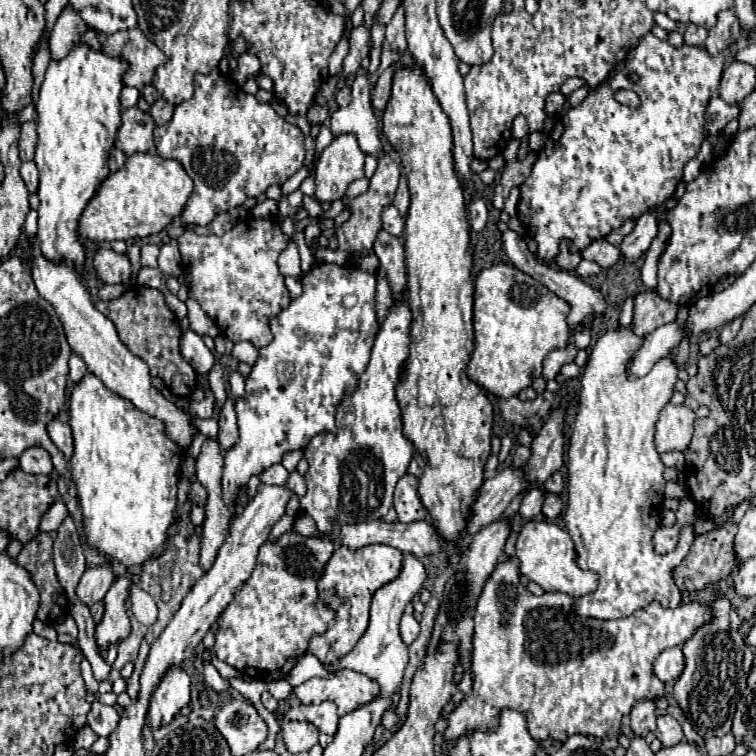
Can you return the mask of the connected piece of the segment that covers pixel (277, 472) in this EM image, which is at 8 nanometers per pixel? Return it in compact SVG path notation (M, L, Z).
M277 463L277 465L271 465L269 469L265 469L259 477L267 485L285 485L285 481L289 477L289 471L281 463Z

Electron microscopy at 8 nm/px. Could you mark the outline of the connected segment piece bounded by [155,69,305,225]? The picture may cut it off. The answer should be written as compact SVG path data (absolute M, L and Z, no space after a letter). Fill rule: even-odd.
M219 69L207 75L195 75L195 93L189 101L175 107L173 119L161 127L155 127L157 155L163 159L175 159L183 165L193 179L193 193L181 211L181 221L187 225L207 225L217 213L235 209L249 197L257 197L267 191L269 185L283 185L295 171L303 167L305 159L305 135L297 125L283 121L269 103L259 103L253 95L245 93L231 77L225 77Z

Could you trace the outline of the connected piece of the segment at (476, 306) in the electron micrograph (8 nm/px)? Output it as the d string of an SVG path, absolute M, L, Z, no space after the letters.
M497 263L483 269L475 279L473 293L473 331L475 349L467 367L467 375L473 383L497 397L513 397L521 389L531 387L531 381L541 375L541 363L553 349L563 349L569 343L571 329L565 321L569 313L569 303L551 293L545 285L537 283L533 277L515 269L509 263Z

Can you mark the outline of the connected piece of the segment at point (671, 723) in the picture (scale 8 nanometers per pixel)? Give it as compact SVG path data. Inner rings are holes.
M663 715L663 717L657 717L655 737L663 743L663 747L673 747L679 741L683 741L683 729L671 715Z

